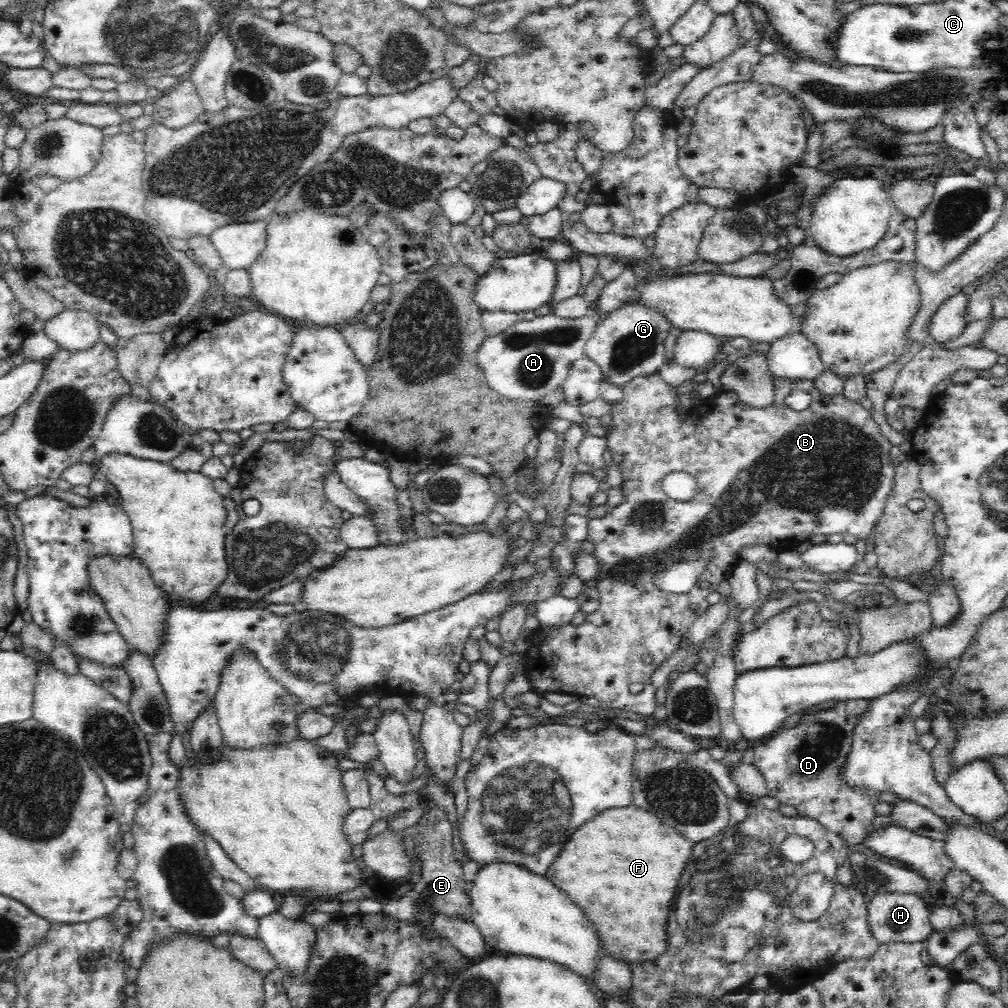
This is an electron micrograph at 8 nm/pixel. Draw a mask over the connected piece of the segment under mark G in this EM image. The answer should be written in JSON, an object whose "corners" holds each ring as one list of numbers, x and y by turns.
{"corners":[[641,301,627,303,611,313,607,313,604,320,598,321,595,331,588,339,584,353,588,356,588,359,592,359,600,367,605,380,604,386,616,385,622,387,637,376,654,374,662,366,662,363,667,359,664,340,670,334,672,327,674,326,671,325,671,321,663,315,663,312,659,311,659,308,652,308,650,304]]}

